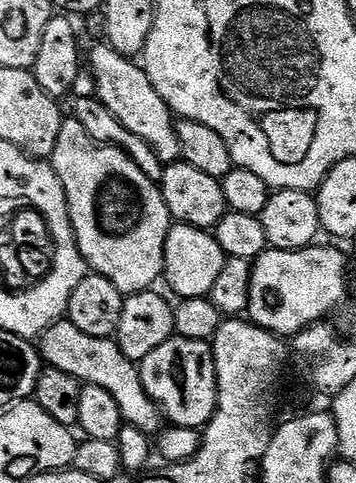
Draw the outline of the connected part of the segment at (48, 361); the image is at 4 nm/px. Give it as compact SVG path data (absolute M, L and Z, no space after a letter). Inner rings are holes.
M62 318L55 321L46 332L41 333L39 351L42 361L48 367L63 370L63 374L71 374L81 381L82 385L90 384L107 390L107 394L111 394L111 398L115 398L119 405L119 414L125 424L150 434L161 431L163 427L161 409L143 390L140 367L125 357L116 339L95 338L91 334L83 334L79 326L75 326L67 318Z

